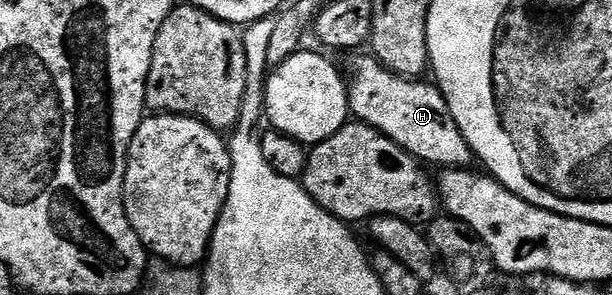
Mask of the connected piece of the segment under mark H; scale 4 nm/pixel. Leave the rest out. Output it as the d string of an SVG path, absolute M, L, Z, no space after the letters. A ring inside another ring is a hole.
M374 55L359 56L351 64L351 76L349 72L349 83L347 86L347 102L349 112L352 117L360 124L373 126L381 134L385 134L397 146L401 146L416 160L424 165L440 164L440 169L457 168L466 169L470 160L473 160L473 153L470 146L465 142L449 106L445 102L443 93L439 91L434 83L419 84L418 79L398 76L393 74L388 68L380 64Z

